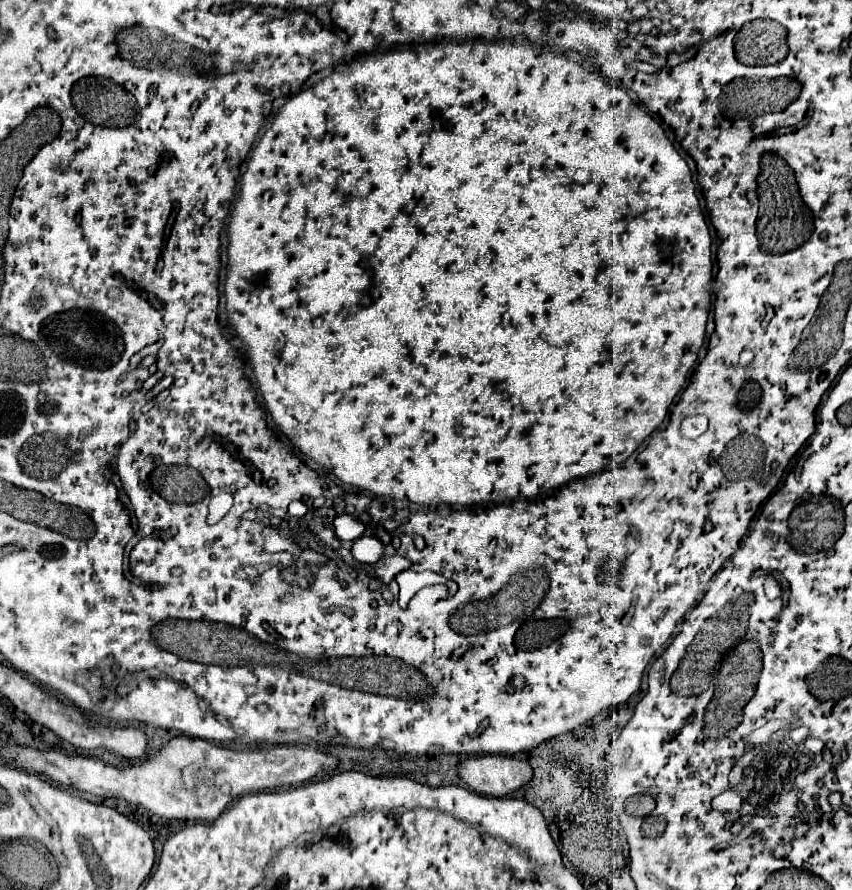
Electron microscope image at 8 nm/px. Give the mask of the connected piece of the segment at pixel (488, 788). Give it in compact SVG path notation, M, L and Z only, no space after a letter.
M479 755L459 763L459 777L481 795L503 797L529 783L533 769L527 759L509 755Z

